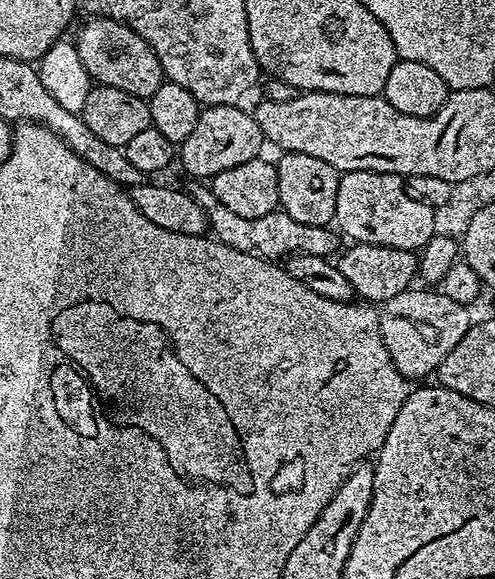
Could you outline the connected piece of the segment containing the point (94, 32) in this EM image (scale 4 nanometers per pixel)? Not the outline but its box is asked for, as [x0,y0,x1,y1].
[74,17,166,99]

